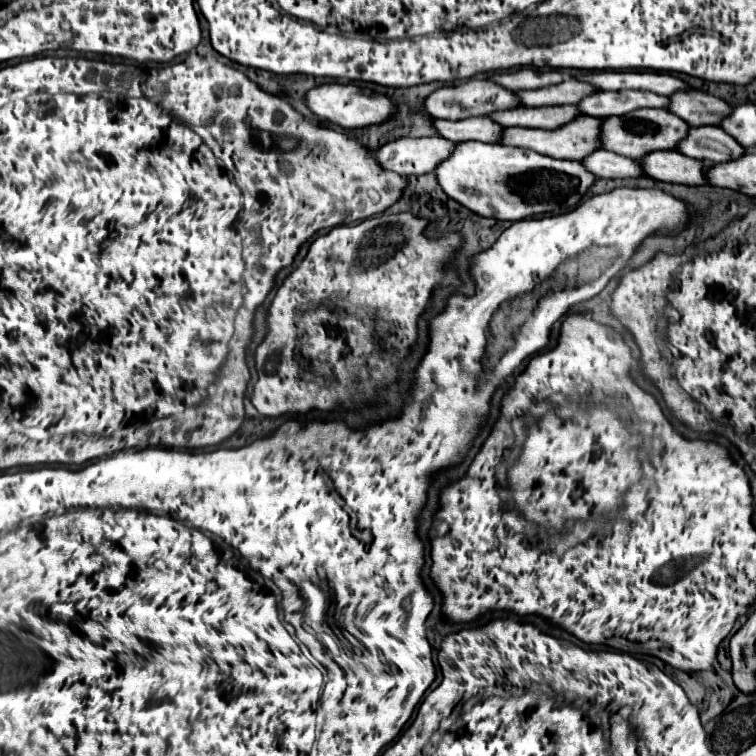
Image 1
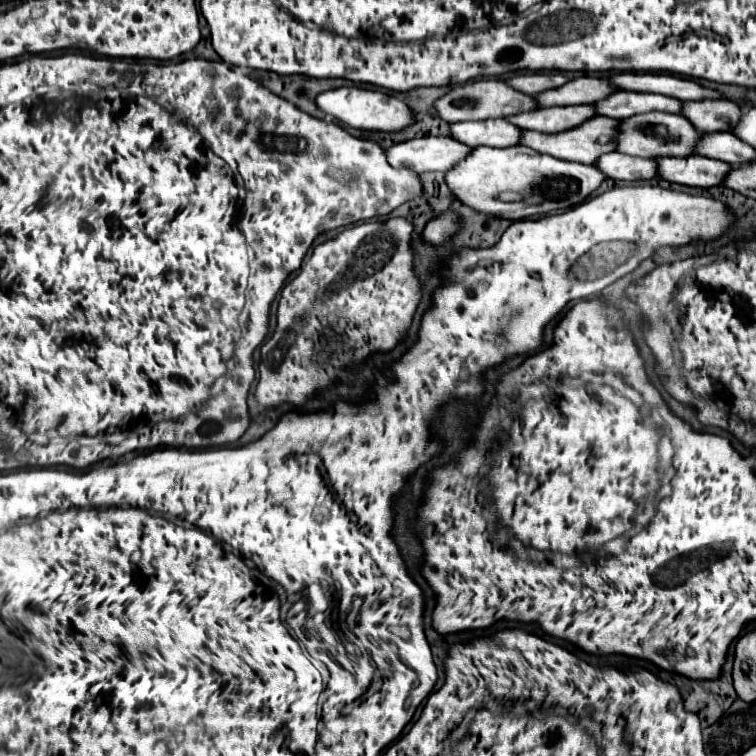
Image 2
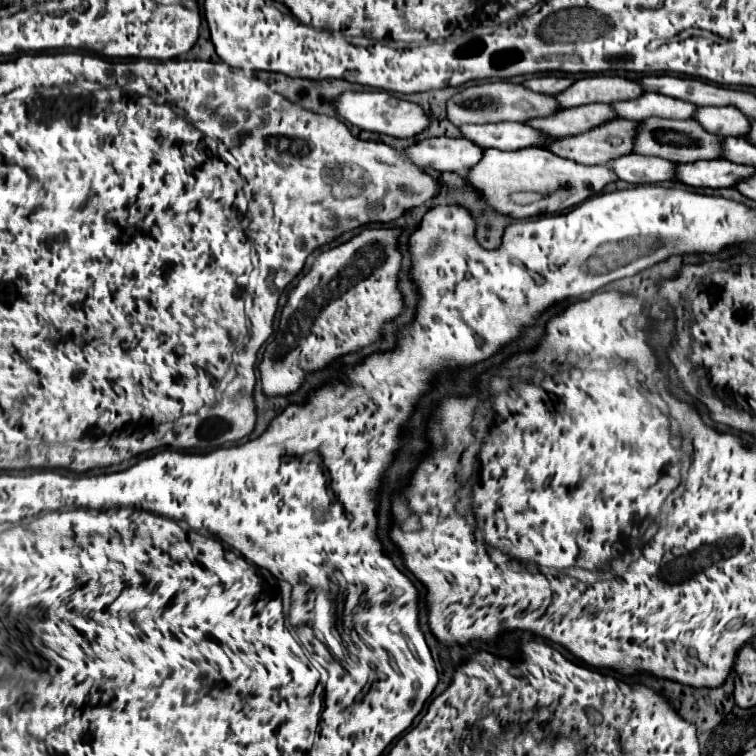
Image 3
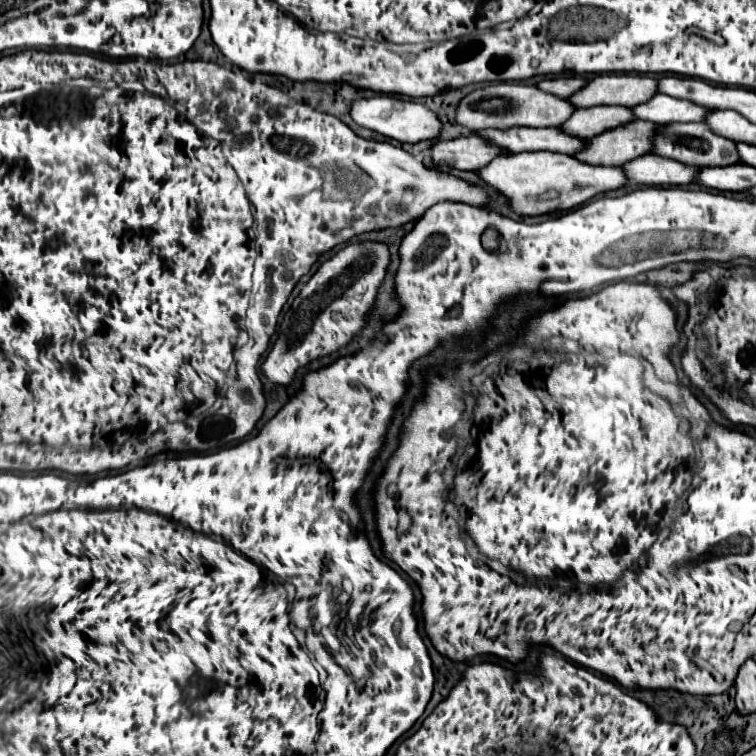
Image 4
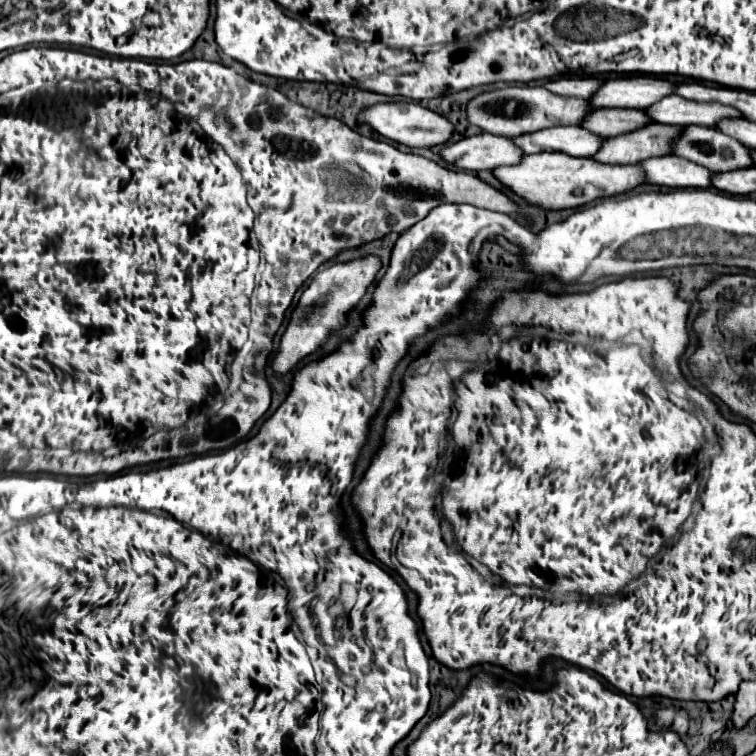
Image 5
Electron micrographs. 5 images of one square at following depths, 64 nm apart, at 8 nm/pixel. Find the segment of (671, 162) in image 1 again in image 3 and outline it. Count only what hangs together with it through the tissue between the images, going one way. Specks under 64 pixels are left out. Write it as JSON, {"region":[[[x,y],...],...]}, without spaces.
{"region":[[[696,160],[674,164],[678,182],[692,188],[732,188],[734,182],[752,174],[752,166],[740,166],[728,160]]]}

